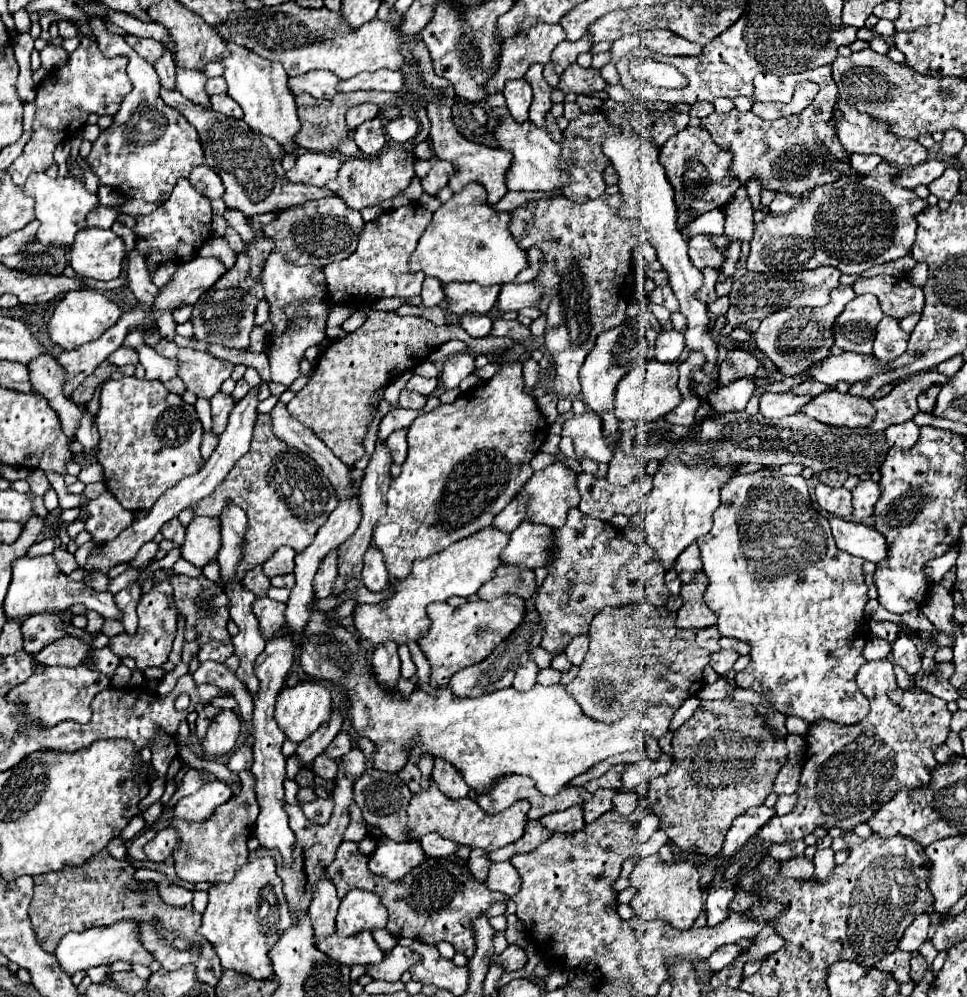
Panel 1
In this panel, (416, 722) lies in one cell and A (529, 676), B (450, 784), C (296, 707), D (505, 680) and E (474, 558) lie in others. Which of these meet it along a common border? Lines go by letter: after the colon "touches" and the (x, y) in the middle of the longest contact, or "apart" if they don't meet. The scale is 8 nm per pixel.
A: touches (524, 691)
B: touches (456, 768)
C: touches (316, 679)
D: touches (475, 696)
E: touches (356, 635)

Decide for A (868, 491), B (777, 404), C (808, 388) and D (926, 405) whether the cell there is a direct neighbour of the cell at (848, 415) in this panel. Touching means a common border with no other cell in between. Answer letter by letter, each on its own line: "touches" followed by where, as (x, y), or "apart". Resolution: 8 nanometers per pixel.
A: apart
B: touches (805, 404)
C: touches (820, 393)
D: apart

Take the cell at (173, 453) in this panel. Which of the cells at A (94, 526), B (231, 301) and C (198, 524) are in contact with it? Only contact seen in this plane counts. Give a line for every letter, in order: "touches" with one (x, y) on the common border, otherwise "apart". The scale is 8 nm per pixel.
A: touches (115, 497)
B: apart
C: apart

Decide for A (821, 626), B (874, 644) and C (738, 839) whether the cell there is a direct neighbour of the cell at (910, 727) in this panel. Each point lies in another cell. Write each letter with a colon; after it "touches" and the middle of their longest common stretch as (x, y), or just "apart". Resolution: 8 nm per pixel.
A: touches (862, 694)
B: touches (878, 658)
C: touches (757, 832)

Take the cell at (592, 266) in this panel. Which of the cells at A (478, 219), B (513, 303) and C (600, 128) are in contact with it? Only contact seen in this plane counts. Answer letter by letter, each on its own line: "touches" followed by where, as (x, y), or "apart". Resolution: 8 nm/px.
A: touches (512, 235)
B: touches (540, 286)
C: touches (581, 202)

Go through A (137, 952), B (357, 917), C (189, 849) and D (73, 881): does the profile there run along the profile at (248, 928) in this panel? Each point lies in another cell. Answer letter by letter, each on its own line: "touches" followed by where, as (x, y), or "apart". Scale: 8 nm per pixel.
A: apart
B: apart
C: touches (232, 877)
D: touches (210, 943)

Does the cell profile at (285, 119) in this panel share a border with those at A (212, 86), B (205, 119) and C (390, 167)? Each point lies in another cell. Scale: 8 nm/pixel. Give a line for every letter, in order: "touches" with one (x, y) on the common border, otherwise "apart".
A: touches (225, 83)
B: touches (265, 134)
C: apart

